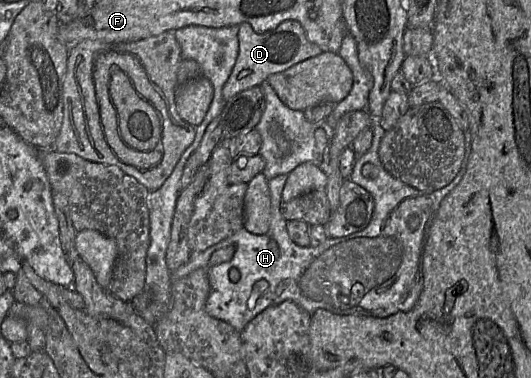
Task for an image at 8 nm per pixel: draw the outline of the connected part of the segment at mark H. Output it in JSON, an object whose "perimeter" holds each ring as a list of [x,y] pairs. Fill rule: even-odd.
{"perimeter":[[[190,25],[174,31],[183,58],[192,59],[200,65],[202,76],[208,78],[214,88],[214,97],[203,121],[196,126],[193,142],[182,153],[170,176],[160,188],[148,193],[150,245],[146,259],[155,260],[159,270],[159,277],[154,277],[149,291],[154,297],[162,298],[168,309],[171,284],[198,268],[207,268],[210,292],[205,310],[210,316],[228,323],[239,332],[264,309],[286,300],[295,302],[311,315],[317,309],[326,309],[340,315],[374,317],[388,317],[399,311],[410,311],[423,288],[421,262],[427,232],[443,198],[461,181],[466,165],[463,165],[463,159],[454,179],[435,191],[419,190],[402,182],[385,170],[379,158],[379,145],[385,130],[378,123],[378,119],[373,119],[372,143],[365,153],[357,156],[349,177],[374,198],[371,221],[365,229],[348,236],[327,237],[316,247],[297,245],[289,237],[287,221],[280,211],[282,191],[288,177],[287,174],[280,174],[268,181],[271,221],[265,234],[256,235],[242,227],[203,251],[192,251],[186,263],[173,272],[169,271],[166,250],[180,192],[180,179],[185,163],[200,144],[208,124],[221,114],[226,104],[222,89],[238,56],[238,29],[238,25],[221,28]],[[366,163],[376,167],[375,177],[366,178],[362,175],[362,168]],[[229,245],[235,245],[233,257],[229,261],[210,266],[212,254]],[[231,268],[237,268],[240,273],[237,282],[232,282],[229,278]]]}

